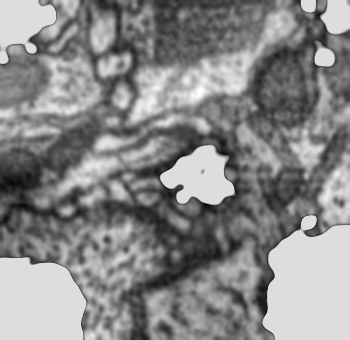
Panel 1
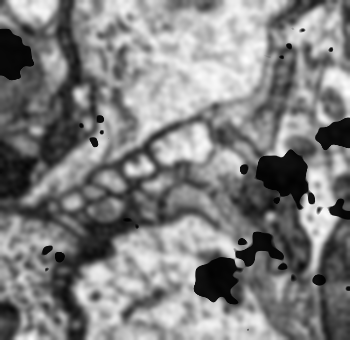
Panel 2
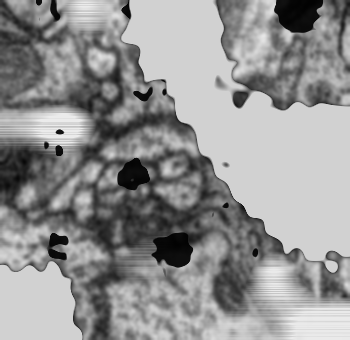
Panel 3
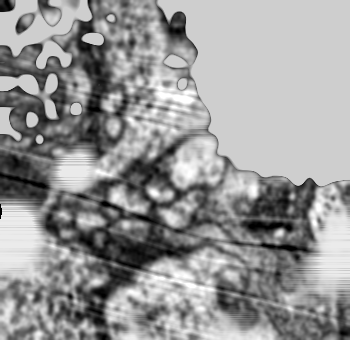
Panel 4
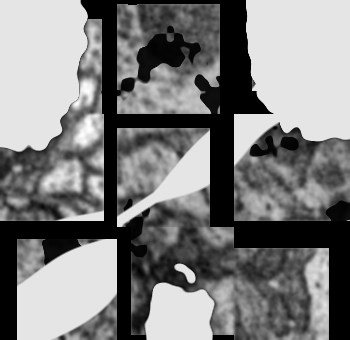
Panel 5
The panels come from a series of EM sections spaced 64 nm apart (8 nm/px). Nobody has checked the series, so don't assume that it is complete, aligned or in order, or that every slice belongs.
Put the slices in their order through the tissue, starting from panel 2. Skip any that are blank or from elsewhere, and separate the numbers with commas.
2, 4, 5, 3, 1

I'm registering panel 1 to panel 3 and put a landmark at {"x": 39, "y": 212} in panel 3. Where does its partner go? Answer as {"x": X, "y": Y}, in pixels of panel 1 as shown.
{"x": 71, "y": 210}

